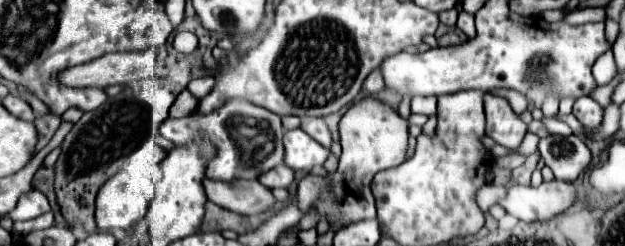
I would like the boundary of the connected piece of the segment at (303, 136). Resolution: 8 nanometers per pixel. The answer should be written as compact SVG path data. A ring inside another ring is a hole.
M294 129L284 133L284 163L294 171L312 171L322 167L330 155L330 149L312 139L306 131Z

